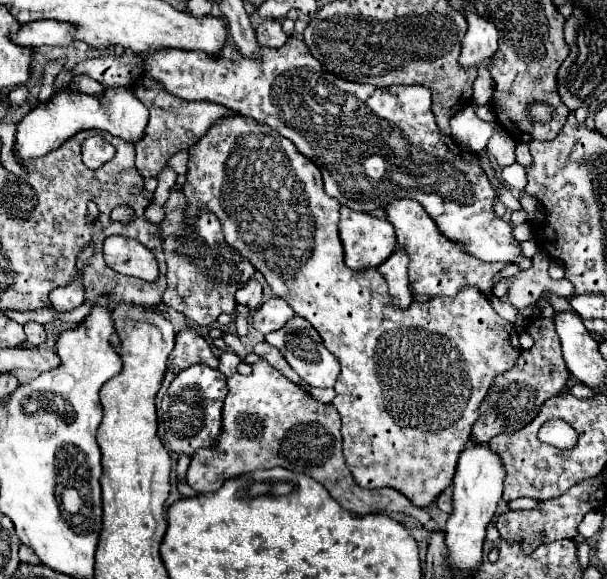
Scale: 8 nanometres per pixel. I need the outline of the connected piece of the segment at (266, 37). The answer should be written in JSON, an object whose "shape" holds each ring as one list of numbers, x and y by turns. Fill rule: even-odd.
{"shape":[[265,19,257,27,257,41,263,47,281,47,287,41,287,35,281,29,281,23,277,19]]}

